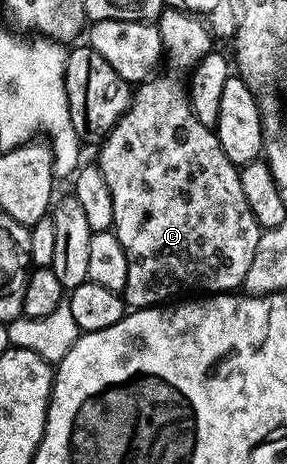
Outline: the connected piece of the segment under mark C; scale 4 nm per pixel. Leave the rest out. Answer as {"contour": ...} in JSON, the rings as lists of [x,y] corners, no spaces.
{"contour":[[[155,77],[142,82],[134,90],[131,106],[121,115],[121,119],[111,128],[111,134],[98,146],[99,158],[97,164],[101,175],[105,175],[105,183],[109,183],[109,195],[113,195],[113,219],[115,224],[113,232],[115,238],[121,243],[125,251],[125,259],[129,263],[129,275],[125,279],[125,287],[121,294],[124,302],[132,310],[149,309],[162,306],[170,297],[178,298],[180,295],[199,295],[202,289],[208,289],[208,294],[230,293],[242,286],[249,271],[249,265],[253,260],[253,253],[256,250],[257,241],[261,232],[257,219],[253,219],[253,211],[249,211],[249,203],[245,203],[245,194],[241,191],[241,179],[239,169],[221,151],[221,143],[217,139],[212,126],[201,123],[195,114],[195,108],[191,105],[189,89],[175,77]]]}

